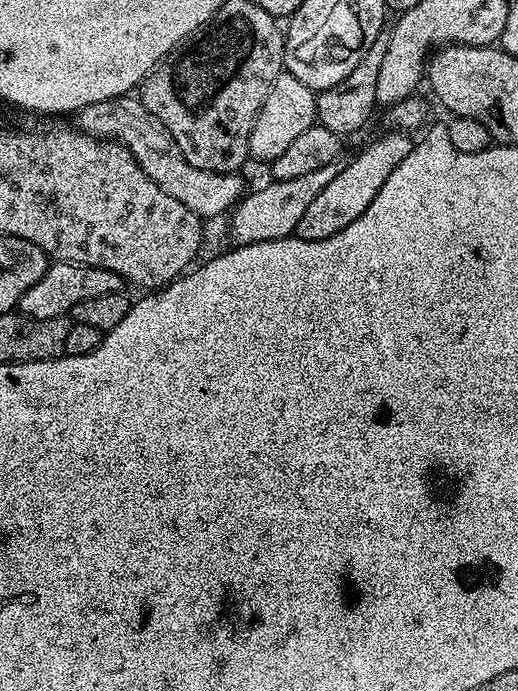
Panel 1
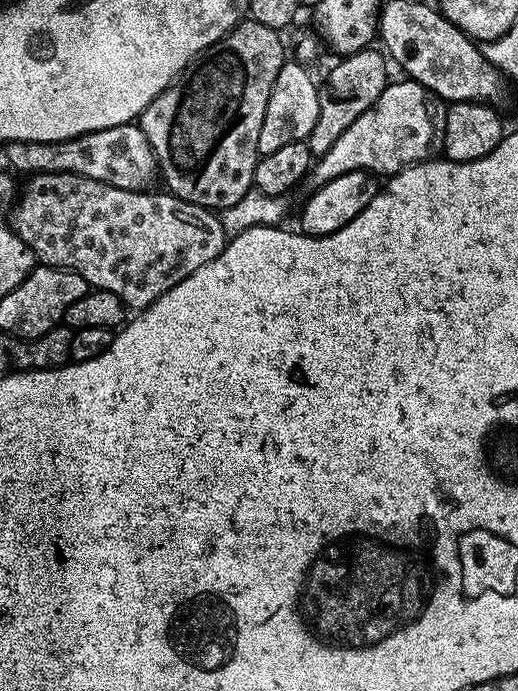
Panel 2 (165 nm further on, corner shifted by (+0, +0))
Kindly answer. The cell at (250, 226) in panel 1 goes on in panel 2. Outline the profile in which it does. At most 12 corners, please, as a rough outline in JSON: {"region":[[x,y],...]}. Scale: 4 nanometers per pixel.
{"region":[[393,79],[313,163],[309,189],[387,178],[437,151],[438,112]]}

